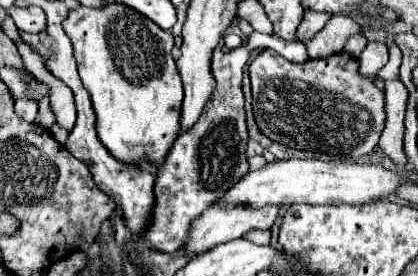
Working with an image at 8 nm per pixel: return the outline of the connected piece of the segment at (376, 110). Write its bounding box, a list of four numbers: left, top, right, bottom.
[249,49,385,159]

